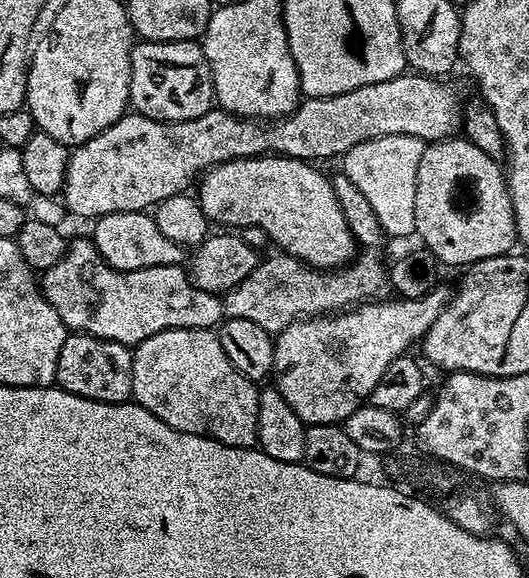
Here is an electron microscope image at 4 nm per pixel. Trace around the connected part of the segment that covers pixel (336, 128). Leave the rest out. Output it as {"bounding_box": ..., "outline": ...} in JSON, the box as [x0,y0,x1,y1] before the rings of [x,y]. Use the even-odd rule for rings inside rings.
{"bounding_box":[61,74,464,218],"outline":[[[404,74],[345,94],[304,99],[295,111],[274,123],[235,116],[218,106],[201,114],[201,118],[176,124],[128,114],[68,155],[61,201],[73,215],[90,218],[110,212],[147,212],[165,198],[186,193],[191,183],[192,187],[216,164],[240,160],[242,156],[275,153],[320,162],[330,156],[342,158],[353,146],[378,136],[412,136],[424,142],[445,140],[460,131],[464,113],[461,104],[459,108],[458,94],[443,83],[442,79],[422,74]]]}

